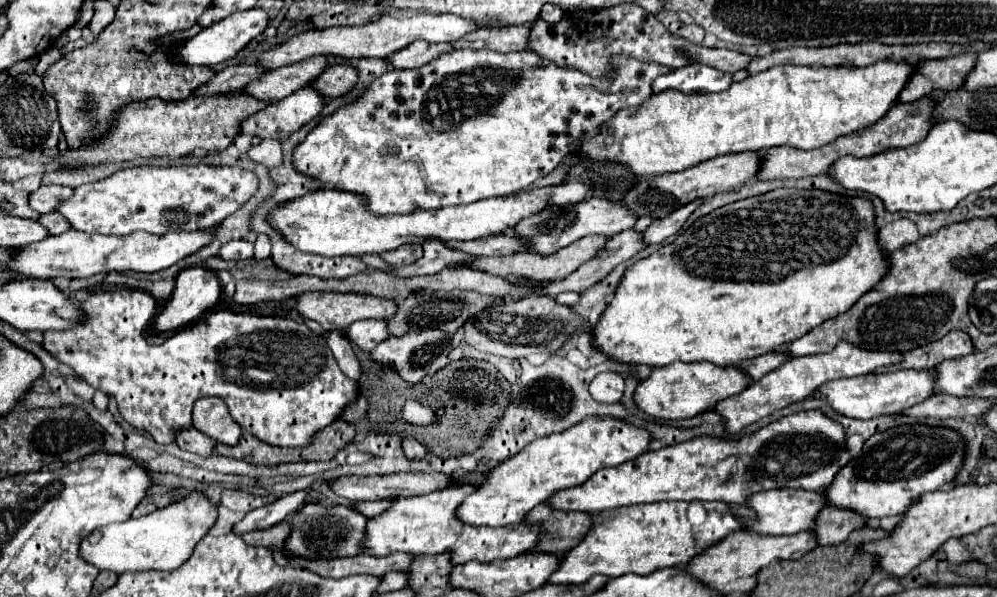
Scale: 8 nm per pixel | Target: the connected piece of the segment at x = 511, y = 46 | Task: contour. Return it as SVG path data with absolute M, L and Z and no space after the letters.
M532 22L528 24L522 24L522 26L506 26L506 28L490 28L490 30L478 30L470 36L464 36L456 42L452 42L454 48L472 48L472 50L496 50L496 52L520 52L520 50L528 50L528 40L530 40L530 26Z

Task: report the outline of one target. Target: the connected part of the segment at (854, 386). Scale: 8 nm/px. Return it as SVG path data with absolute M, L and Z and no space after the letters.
M898 370L898 372L880 372L880 374L864 374L854 378L840 378L834 382L826 382L818 392L816 398L824 398L826 402L844 416L850 418L878 418L878 416L894 416L926 398L934 396L934 382L936 370Z

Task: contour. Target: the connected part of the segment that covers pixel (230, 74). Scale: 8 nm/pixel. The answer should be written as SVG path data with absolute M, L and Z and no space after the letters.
M228 66L222 72L218 72L202 90L196 90L194 96L200 94L230 94L230 92L240 92L244 90L250 82L258 80L262 74L266 74L268 70L262 66Z

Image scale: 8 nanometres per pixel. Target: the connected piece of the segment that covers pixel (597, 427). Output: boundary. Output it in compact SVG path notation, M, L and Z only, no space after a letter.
M586 418L586 422L570 426L570 430L534 440L522 448L520 454L498 464L490 472L488 480L462 502L458 518L466 524L484 524L494 528L520 524L534 506L550 500L554 492L584 484L604 466L614 468L646 454L650 450L650 442L652 434L630 422L620 422L618 418Z

